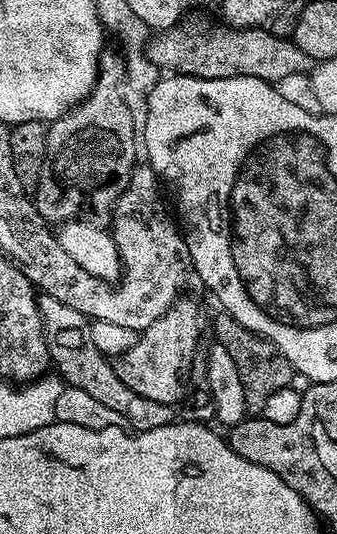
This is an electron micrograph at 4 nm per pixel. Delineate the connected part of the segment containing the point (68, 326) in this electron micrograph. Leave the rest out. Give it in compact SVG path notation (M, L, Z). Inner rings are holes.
M41 294L37 300L39 316L43 320L43 336L47 344L47 352L52 369L59 375L65 386L80 388L87 392L99 404L111 408L118 416L123 416L125 426L130 431L150 430L151 428L163 428L167 423L174 421L174 407L167 404L159 404L159 400L147 400L147 396L139 396L132 388L127 388L119 376L115 376L115 368L112 361L106 355L95 348L90 340L93 322L83 312L75 312L63 300L55 300L55 296Z

